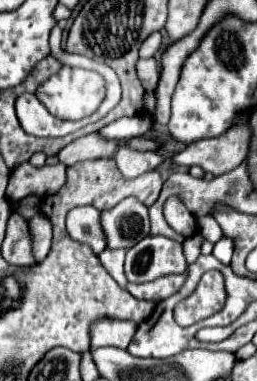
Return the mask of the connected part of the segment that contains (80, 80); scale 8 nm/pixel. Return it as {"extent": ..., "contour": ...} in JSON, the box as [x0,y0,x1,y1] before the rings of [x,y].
{"extent":[36,67,104,119],"contour":[[[62,67],[58,75],[52,75],[46,83],[40,85],[40,89],[36,91],[36,97],[42,101],[42,105],[46,105],[46,109],[60,117],[60,119],[82,119],[92,115],[98,105],[104,99],[104,81],[98,73],[94,71],[86,71],[86,69],[74,69],[74,67]]]}

